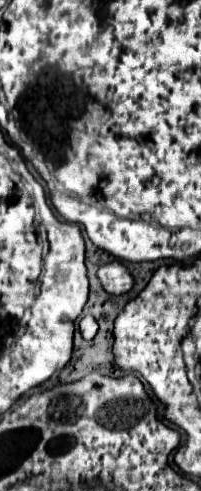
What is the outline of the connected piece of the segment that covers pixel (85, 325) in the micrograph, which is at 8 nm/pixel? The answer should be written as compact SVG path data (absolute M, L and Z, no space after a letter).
M91 314L83 316L81 322L79 322L79 332L81 332L81 336L85 340L93 340L95 334L97 334L97 320Z

